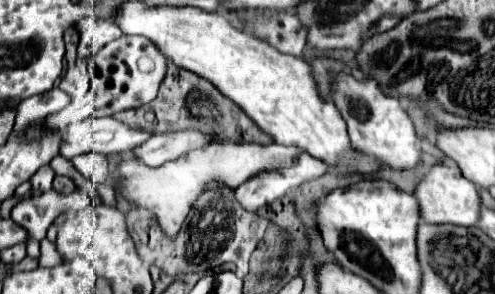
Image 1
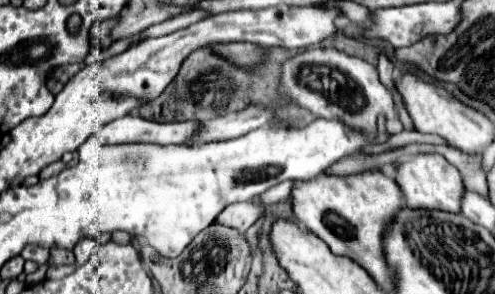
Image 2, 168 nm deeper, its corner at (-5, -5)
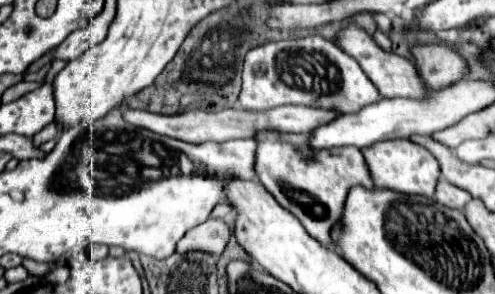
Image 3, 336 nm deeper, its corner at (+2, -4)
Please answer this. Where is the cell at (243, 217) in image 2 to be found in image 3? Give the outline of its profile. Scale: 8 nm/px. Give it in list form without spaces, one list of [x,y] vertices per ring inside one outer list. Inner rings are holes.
[[[208,218],[200,226],[192,228],[176,246],[176,252],[190,252],[190,250],[206,250],[214,256],[220,256],[232,236],[230,226],[224,220]]]

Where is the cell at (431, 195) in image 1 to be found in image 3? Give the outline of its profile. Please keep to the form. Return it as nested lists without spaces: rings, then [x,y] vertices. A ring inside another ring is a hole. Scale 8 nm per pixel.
[[[406,138],[386,140],[384,144],[376,144],[376,148],[362,150],[368,160],[368,168],[372,172],[372,180],[380,190],[394,190],[400,194],[418,194],[426,198],[434,198],[436,184],[440,180],[440,164],[438,160],[422,146],[412,144]]]

